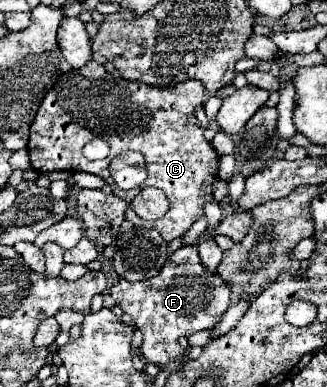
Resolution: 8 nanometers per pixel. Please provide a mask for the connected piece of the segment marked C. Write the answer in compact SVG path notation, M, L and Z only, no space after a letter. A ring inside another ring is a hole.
M90 61L86 67L62 75L44 97L30 125L30 163L40 173L84 171L100 175L116 193L118 187L110 177L108 163L124 149L144 153L148 179L142 187L162 189L170 201L170 209L158 221L144 221L128 207L126 219L136 227L154 227L166 241L172 241L174 237L182 237L202 215L202 205L214 199L212 183L218 175L218 155L210 141L204 139L204 129L194 115L196 107L206 99L206 89L198 81L156 89L116 79L104 65ZM94 137L102 137L110 145L110 155L102 161L86 161L82 155L82 147Z

